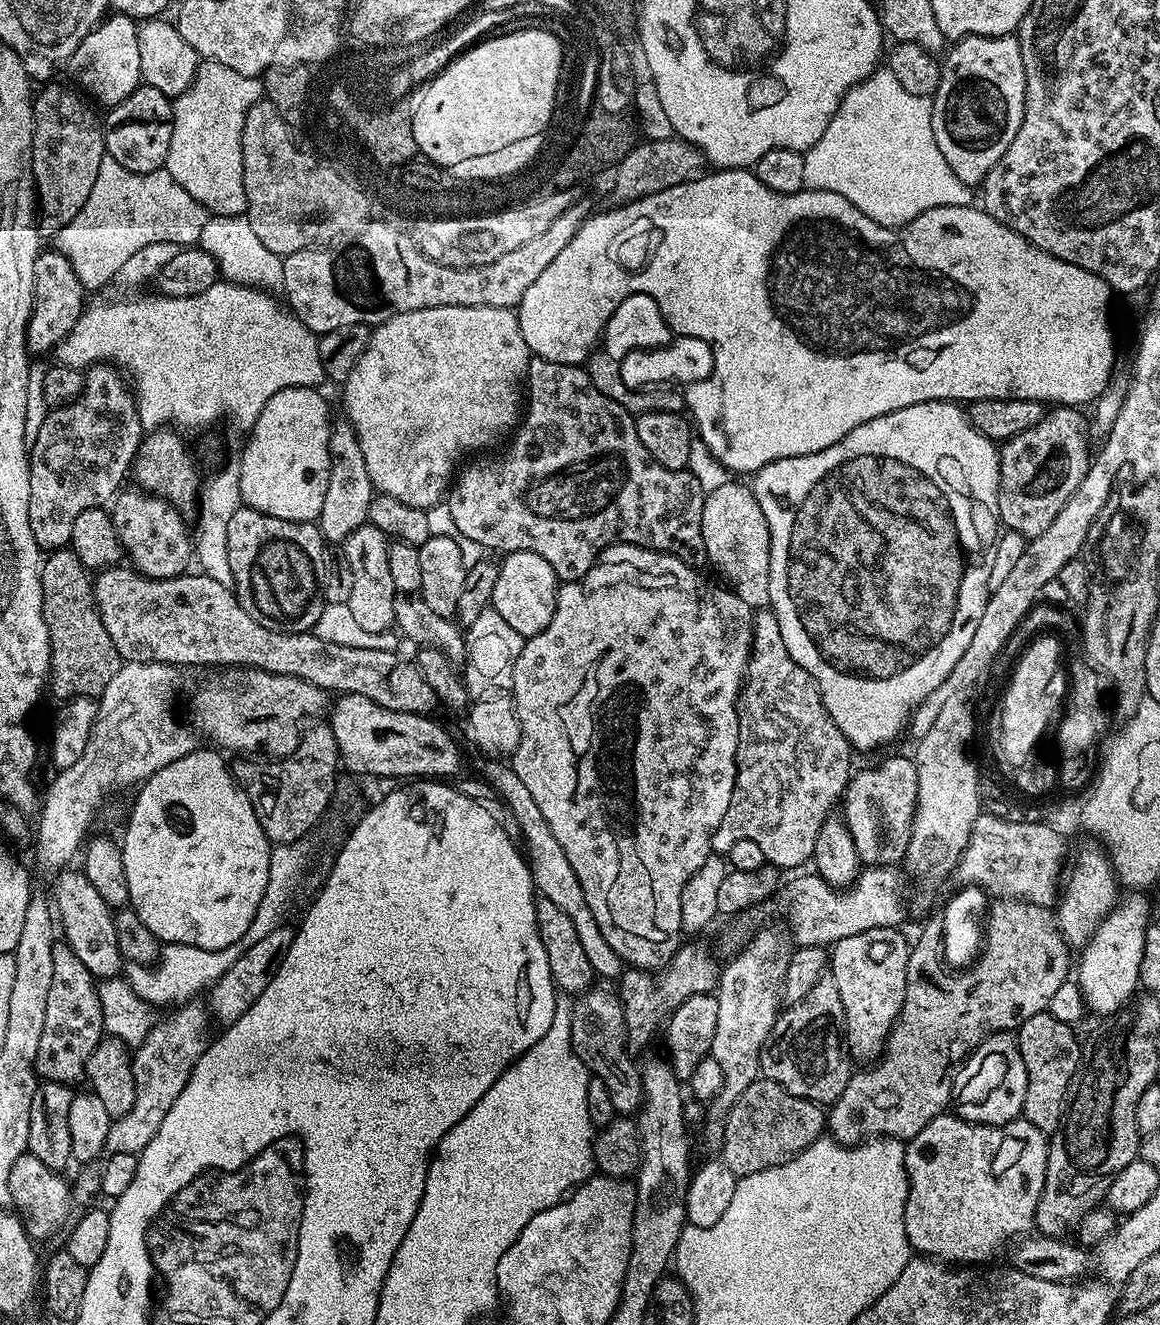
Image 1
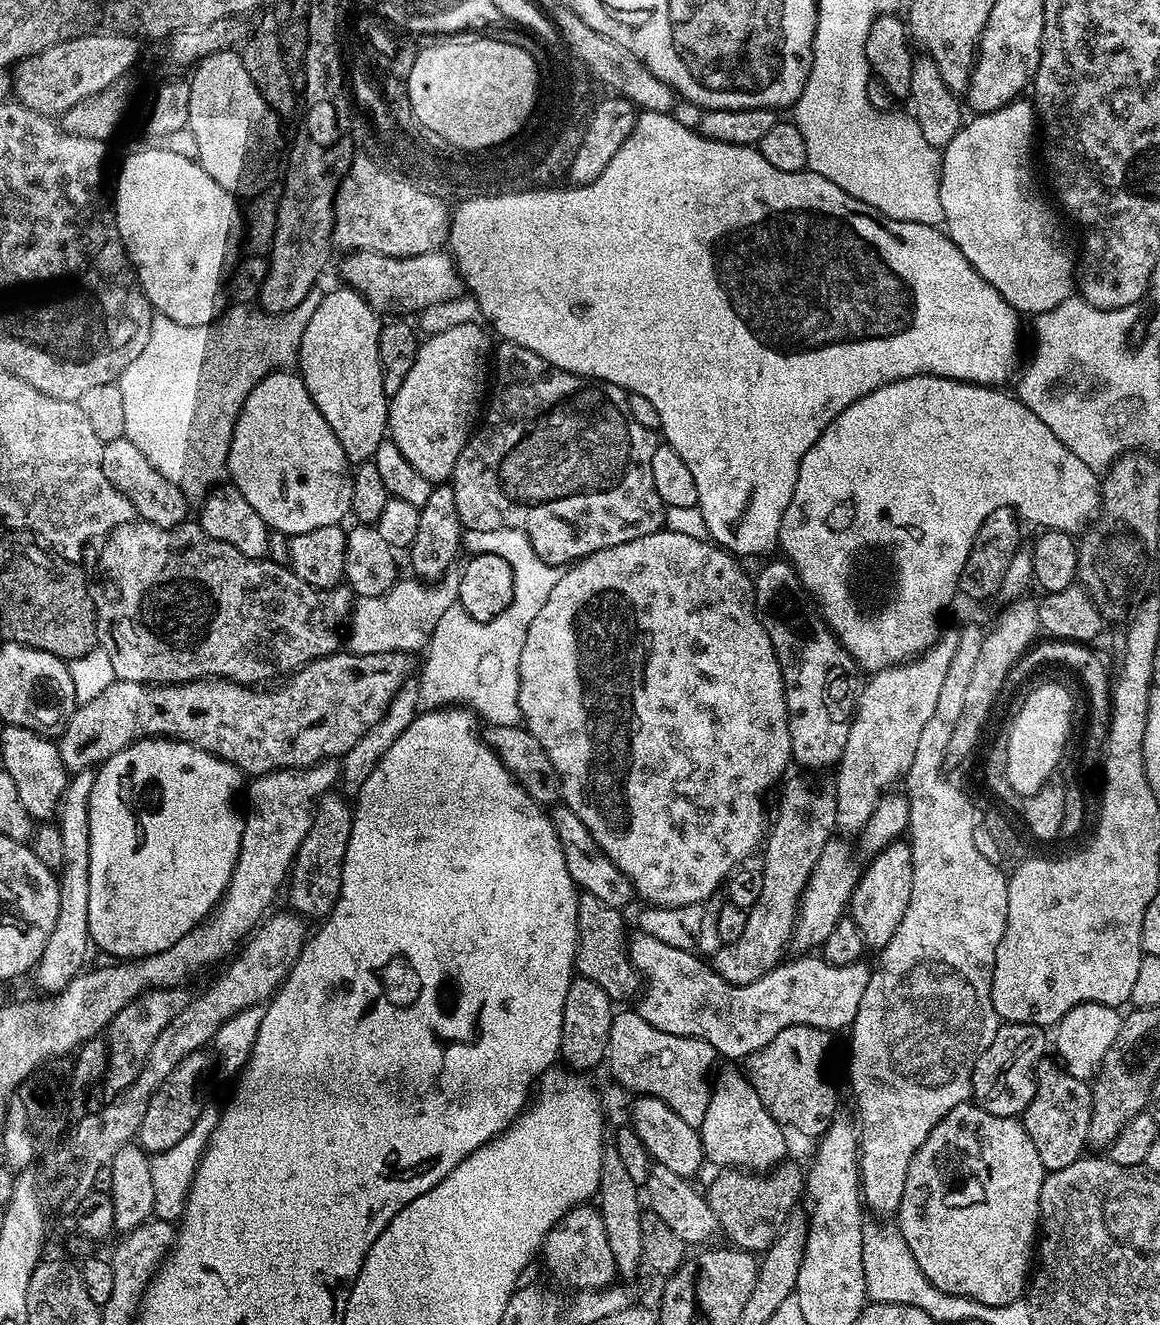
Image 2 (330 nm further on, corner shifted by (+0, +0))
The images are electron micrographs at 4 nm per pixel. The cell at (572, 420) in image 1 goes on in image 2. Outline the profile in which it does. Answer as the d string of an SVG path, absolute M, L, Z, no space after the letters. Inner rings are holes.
M507 342L501 343L495 349L494 376L496 393L493 396L491 393L490 396L492 409L489 412L487 409L486 412L488 425L484 429L481 427L468 441L454 466L450 481L454 490L454 498L458 501L458 518L463 522L465 529L486 531L510 527L520 530L528 535L534 550L543 562L550 565L571 566L577 560L582 560L598 550L622 546L622 542L634 542L634 538L646 538L646 534L654 534L665 527L666 506L662 498L658 498L658 490L654 490L654 474L650 474L650 462L654 462L654 450L658 443L658 436L653 429L634 422L634 414L630 414L629 393L618 386L607 384L605 380L593 380L562 370L546 362L546 358L534 354L534 350L526 350L522 346Z

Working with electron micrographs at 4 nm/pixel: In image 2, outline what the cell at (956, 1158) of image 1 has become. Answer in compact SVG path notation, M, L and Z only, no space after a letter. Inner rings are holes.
M975 1102L954 1106L930 1130L926 1142L914 1154L910 1162L910 1170L906 1170L906 1190L902 1190L900 1209L894 1214L902 1238L906 1238L906 1246L910 1246L910 1254L914 1254L914 1262L922 1270L922 1274L930 1280L938 1290L955 1296L965 1296L971 1300L982 1302L986 1306L1006 1306L1025 1295L1030 1283L1030 1269L1034 1264L1034 1245L1038 1240L1038 1225L1040 1223L1040 1195L1046 1169L1042 1166L1042 1158L1038 1158L1038 1150L1034 1150L1034 1142L1030 1142L1030 1134L1026 1134L1023 1123L1011 1116L995 1116L982 1110Z

